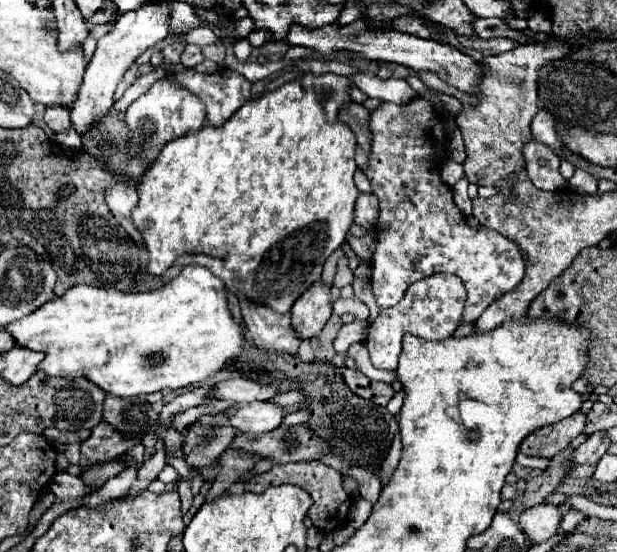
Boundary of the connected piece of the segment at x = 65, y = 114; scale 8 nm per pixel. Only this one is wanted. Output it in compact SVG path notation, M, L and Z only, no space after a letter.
M46 107L44 121L54 133L66 131L70 127L70 109L66 109L66 107Z

